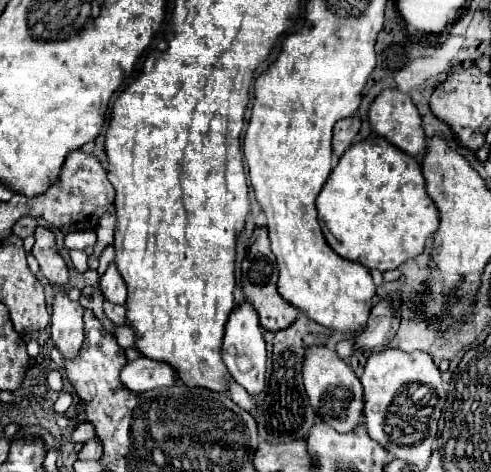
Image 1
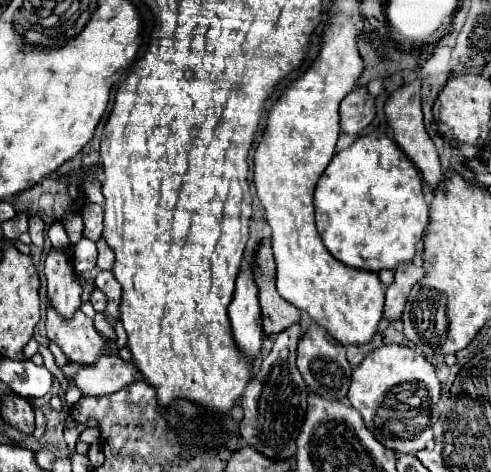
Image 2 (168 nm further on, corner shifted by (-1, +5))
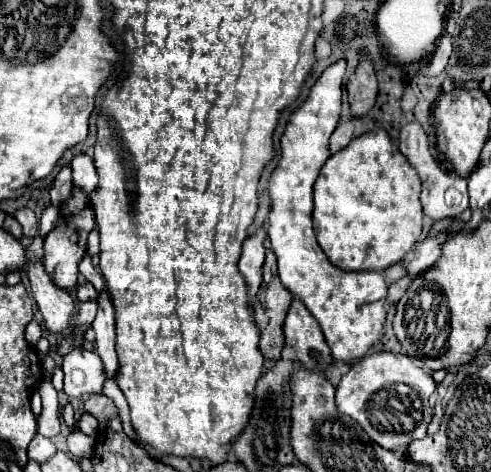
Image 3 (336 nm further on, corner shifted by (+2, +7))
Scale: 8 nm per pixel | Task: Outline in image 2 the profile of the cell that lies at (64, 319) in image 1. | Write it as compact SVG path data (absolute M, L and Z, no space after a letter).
M50 249L44 263L44 273L48 279L48 299L54 309L66 317L74 315L82 303L82 283L72 267L70 251Z

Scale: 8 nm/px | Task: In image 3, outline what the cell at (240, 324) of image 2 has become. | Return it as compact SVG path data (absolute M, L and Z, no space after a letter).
M259 229L251 237L247 237L243 243L241 259L239 259L239 273L245 279L247 295L249 295L251 303L253 303L253 299L259 291L259 285L261 285L261 267L265 261L265 247L263 247L265 235L267 235L267 231Z

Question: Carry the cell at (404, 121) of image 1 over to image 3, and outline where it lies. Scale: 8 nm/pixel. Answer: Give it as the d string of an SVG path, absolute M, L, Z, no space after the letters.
M411 121L403 125L399 133L399 151L407 157L411 167L419 173L423 187L421 187L421 205L423 211L433 219L443 219L443 217L455 217L463 213L469 207L469 193L467 193L467 177L455 174L453 171L448 172L441 169L437 159L429 153L429 143L427 143L427 133L419 125L419 121Z

